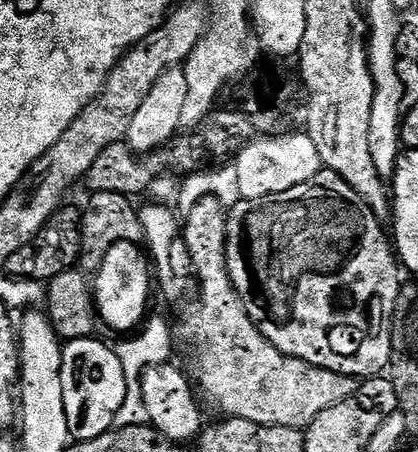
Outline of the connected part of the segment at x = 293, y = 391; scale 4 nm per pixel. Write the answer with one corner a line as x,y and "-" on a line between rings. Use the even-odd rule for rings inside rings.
212,196
201,199
186,215
182,225
182,236
192,260
194,277
198,282
198,293
200,289
200,302
197,303
196,310
181,323
180,333
192,348
190,373
198,382
199,392
201,394
204,392
224,412
221,414
240,423
277,425
305,430
311,421
322,415
322,411
326,411
326,407
334,407
334,403
342,403
342,399
356,393
357,378
347,377
322,367
314,367
302,359
294,359
278,351
278,347
271,345
258,331
258,327
254,327
250,315
246,315
238,291
234,291
234,283
230,283
226,259
228,214
222,202

